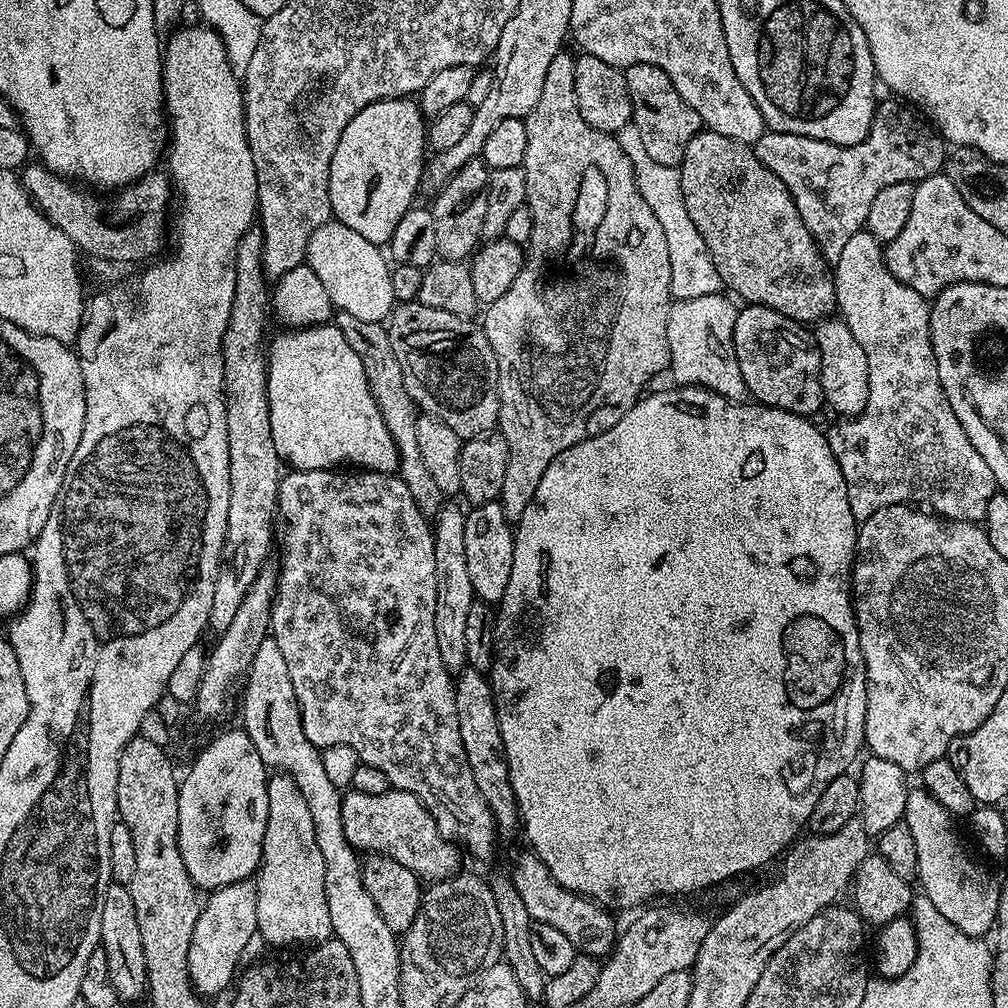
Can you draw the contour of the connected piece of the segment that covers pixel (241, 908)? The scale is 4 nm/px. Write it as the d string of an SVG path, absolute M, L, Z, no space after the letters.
M245 878L242 882L233 884L222 884L211 893L212 896L207 901L203 901L198 922L194 922L194 934L192 935L192 945L188 955L188 973L192 979L192 984L197 992L205 998L213 998L219 992L224 992L237 979L238 971L236 967L244 960L243 950L246 949L246 942L250 939L250 934L256 931L258 922L258 898L256 897L256 885L251 879Z

